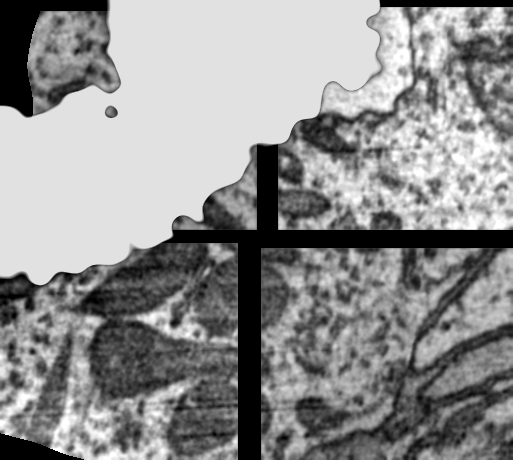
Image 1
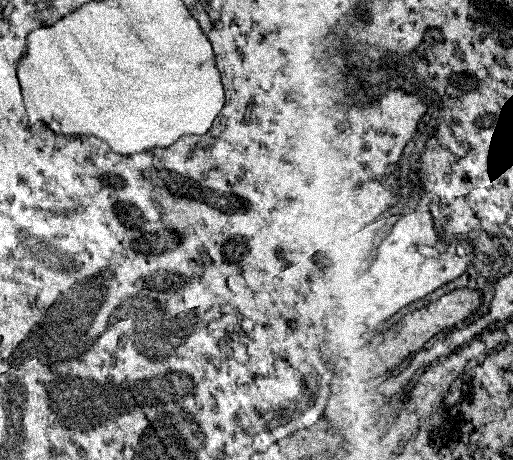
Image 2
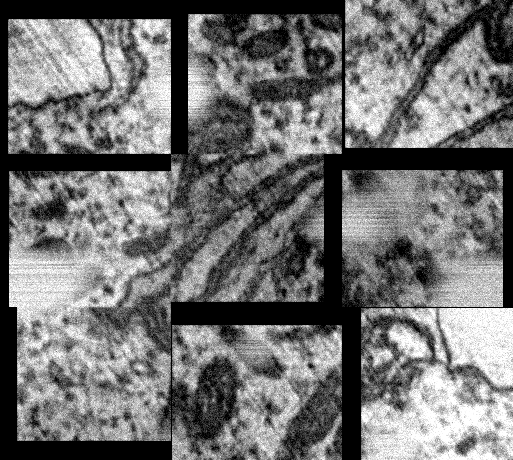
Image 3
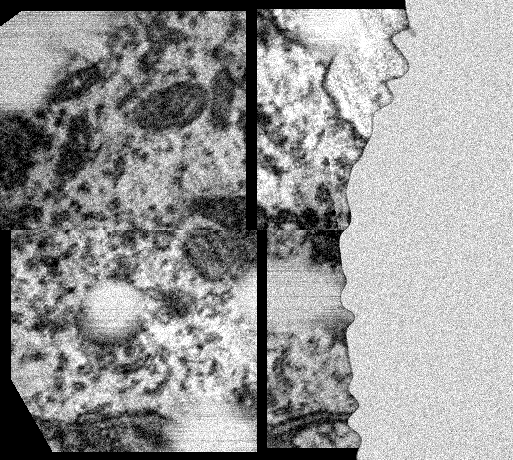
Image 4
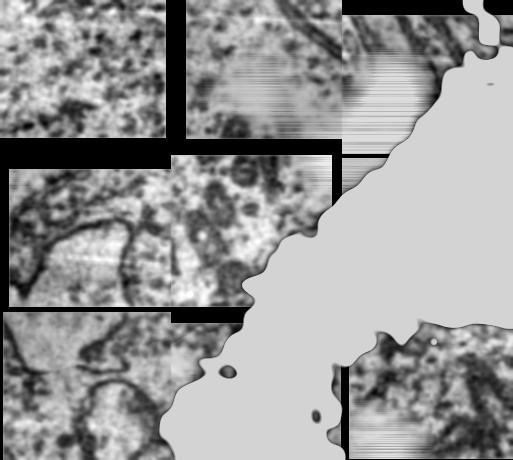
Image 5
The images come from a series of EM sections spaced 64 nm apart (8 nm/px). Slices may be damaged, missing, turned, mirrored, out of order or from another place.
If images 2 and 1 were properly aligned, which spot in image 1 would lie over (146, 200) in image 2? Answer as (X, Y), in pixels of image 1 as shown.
(312, 161)

